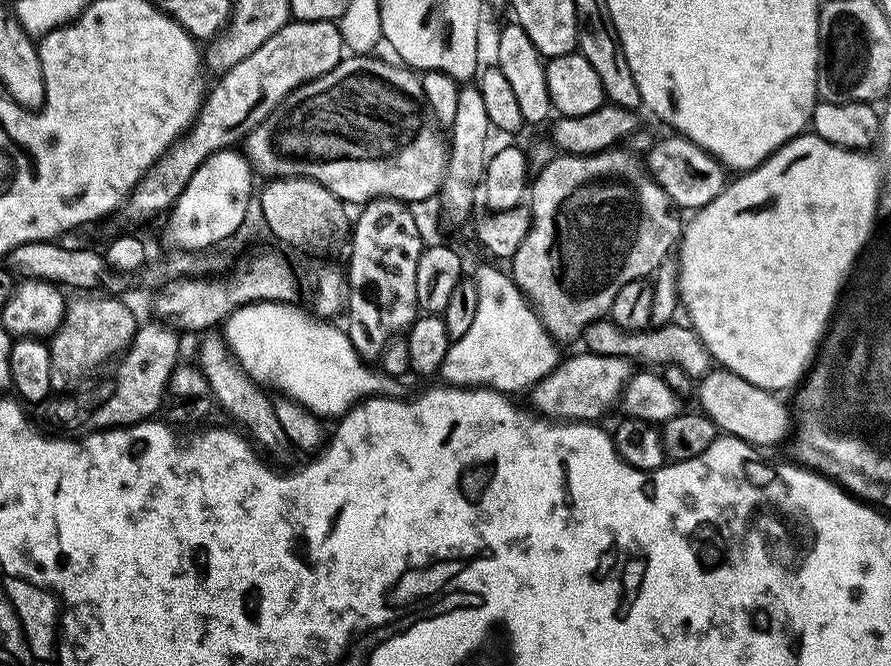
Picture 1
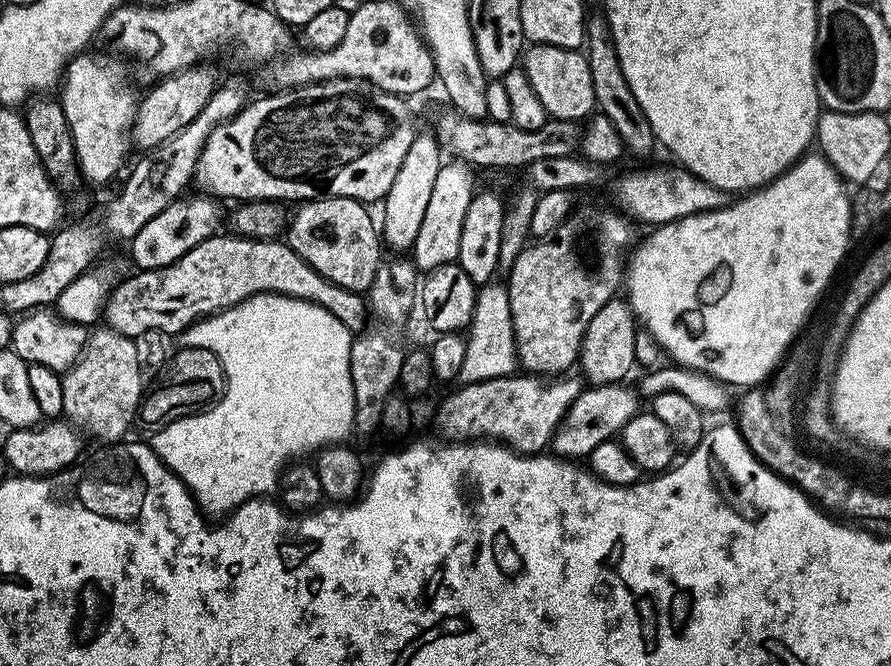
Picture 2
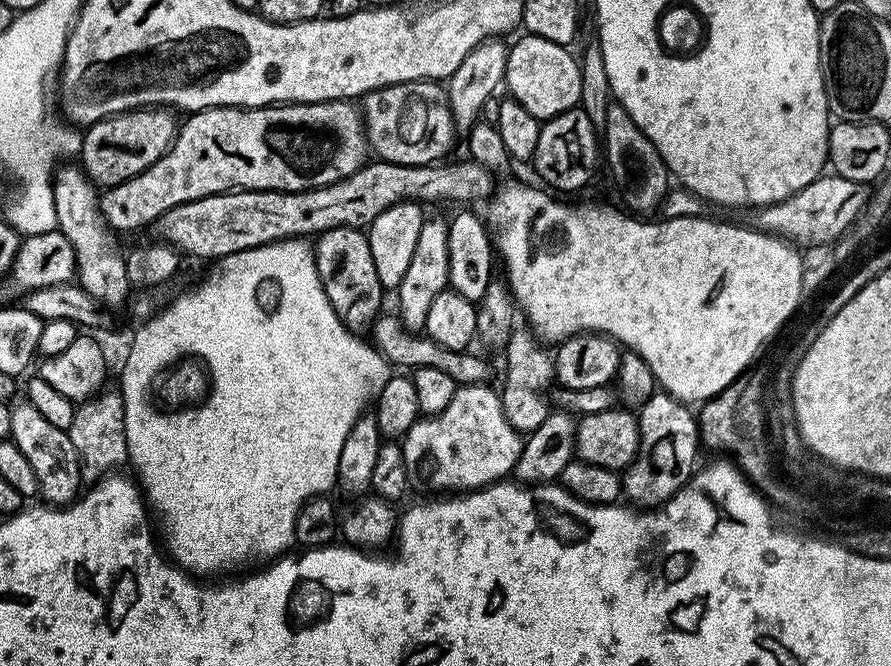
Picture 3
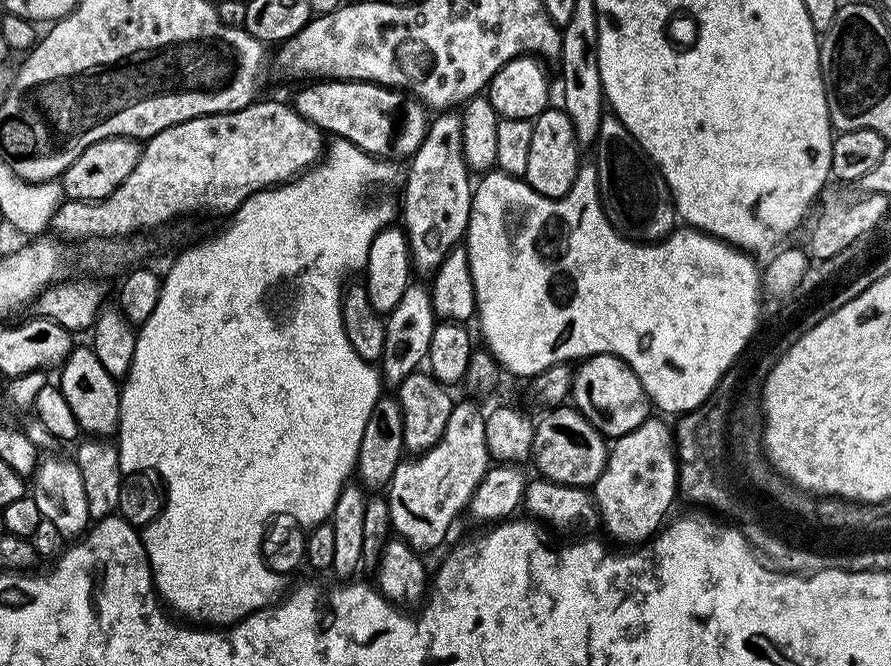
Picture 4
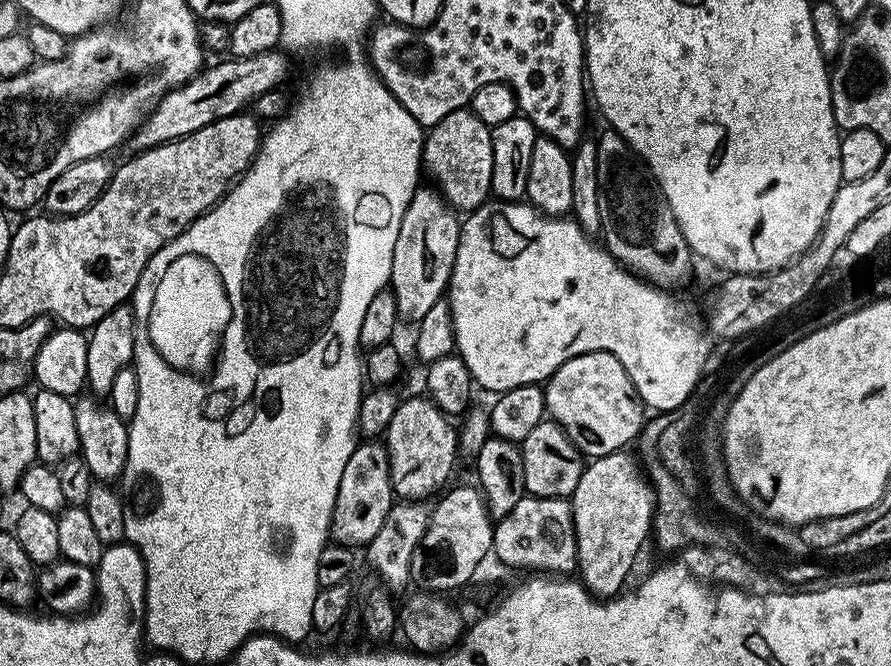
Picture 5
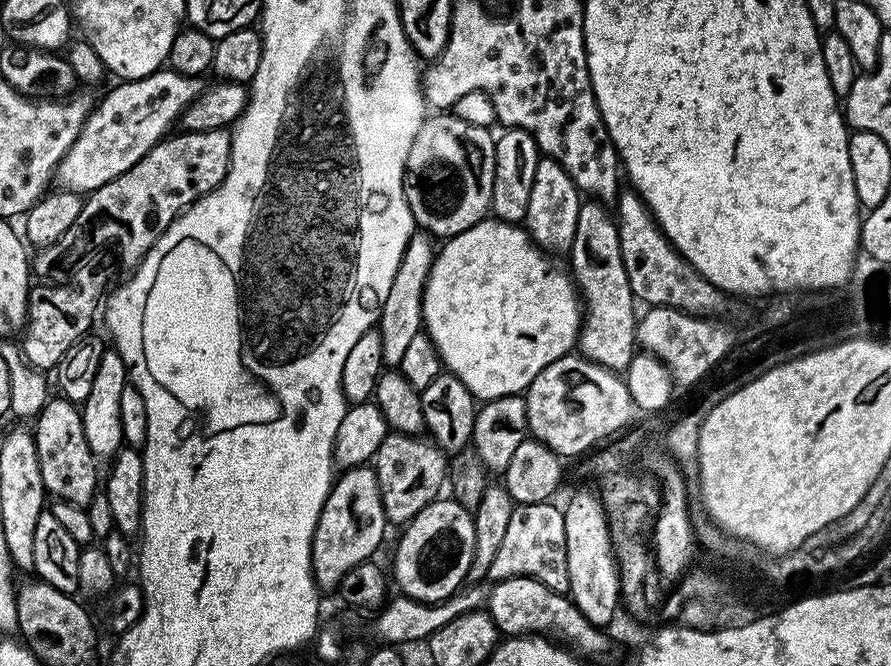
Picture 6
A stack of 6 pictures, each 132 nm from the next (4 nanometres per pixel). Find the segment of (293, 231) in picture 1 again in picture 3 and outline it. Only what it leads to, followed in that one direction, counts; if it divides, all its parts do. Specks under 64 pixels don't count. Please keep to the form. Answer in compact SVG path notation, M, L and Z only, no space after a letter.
M331 228L329 232L320 233L314 244L314 251L322 290L326 290L330 306L334 306L334 314L338 314L348 331L367 333L377 316L381 315L383 308L380 307L386 296L382 282L378 282L374 254L370 254L367 235L358 228Z

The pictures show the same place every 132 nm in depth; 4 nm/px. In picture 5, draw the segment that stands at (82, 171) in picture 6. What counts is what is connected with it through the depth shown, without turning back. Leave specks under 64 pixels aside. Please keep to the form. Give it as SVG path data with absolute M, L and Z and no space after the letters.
M273 50L254 54L250 58L232 56L227 58L228 60L222 61L221 64L214 65L213 68L211 66L205 67L193 80L187 80L182 86L170 90L158 101L156 107L145 116L131 137L130 144L133 144L133 149L153 148L159 144L182 138L186 134L194 134L194 130L202 130L202 126L210 126L222 118L241 115L262 94L275 92L281 87L280 83L288 76L288 60L283 54L285 55L283 51Z

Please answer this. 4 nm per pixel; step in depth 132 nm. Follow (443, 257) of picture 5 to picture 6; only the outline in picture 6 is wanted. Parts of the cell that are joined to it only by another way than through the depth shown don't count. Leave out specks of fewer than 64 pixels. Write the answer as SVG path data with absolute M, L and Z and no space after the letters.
M414 234L402 254L402 262L398 262L398 274L394 274L394 282L390 282L390 294L386 294L386 302L382 306L378 321L382 334L382 358L389 369L399 369L408 343L414 339L414 334L423 329L422 298L437 251L433 237L427 234Z

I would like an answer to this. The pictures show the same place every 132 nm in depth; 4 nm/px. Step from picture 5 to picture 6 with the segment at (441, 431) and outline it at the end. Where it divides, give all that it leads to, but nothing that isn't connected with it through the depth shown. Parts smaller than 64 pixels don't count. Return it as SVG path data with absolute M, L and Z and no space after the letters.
M389 431L374 457L382 510L389 525L408 525L430 501L441 495L440 487L445 487L448 475L448 461L446 453L431 439Z

